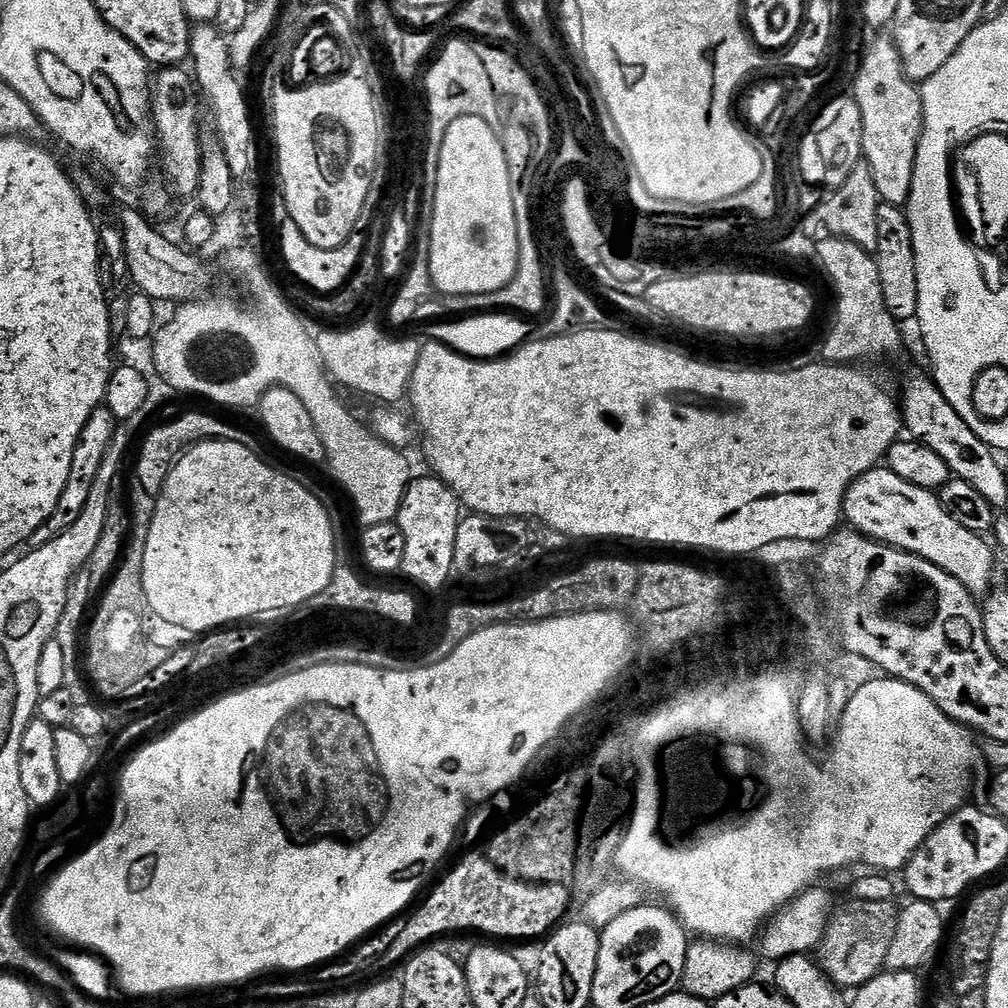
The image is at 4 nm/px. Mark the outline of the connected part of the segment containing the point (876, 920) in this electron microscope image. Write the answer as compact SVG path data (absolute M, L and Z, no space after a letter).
M849 900L849 904L844 904L841 908L839 905L833 911L816 949L816 956L820 967L835 986L856 990L868 984L884 968L886 954L889 953L890 943L893 942L900 914L892 900Z

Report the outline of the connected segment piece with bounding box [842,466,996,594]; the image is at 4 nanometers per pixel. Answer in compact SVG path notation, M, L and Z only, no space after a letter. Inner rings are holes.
M887 466L872 468L851 484L844 495L842 516L863 536L934 562L934 566L958 578L958 582L962 582L962 586L973 594L987 593L993 587L992 575L996 572L993 545L988 545L981 533L966 530L962 522L954 522L954 518L946 514L935 491L898 478L898 474L891 472Z

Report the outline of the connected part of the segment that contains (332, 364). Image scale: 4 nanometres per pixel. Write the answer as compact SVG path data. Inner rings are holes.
M360 324L357 328L348 328L345 332L319 332L315 333L316 345L320 357L324 360L325 369L337 385L345 384L364 396L373 396L376 402L396 402L404 400L409 384L412 383L412 371L418 362L422 344L416 340L391 340L380 328L372 324Z

